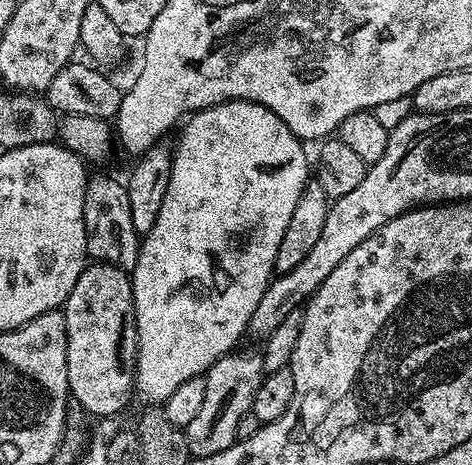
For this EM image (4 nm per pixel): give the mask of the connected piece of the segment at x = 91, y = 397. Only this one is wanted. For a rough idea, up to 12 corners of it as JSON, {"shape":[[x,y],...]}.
{"shape":[[90,262],[63,308],[67,385],[90,416],[135,391],[130,272]]}

